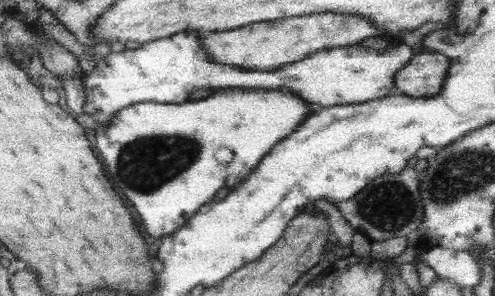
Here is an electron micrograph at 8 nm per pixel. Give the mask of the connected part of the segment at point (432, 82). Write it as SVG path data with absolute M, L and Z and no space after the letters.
M415 52L406 64L395 72L394 92L414 98L434 96L441 89L449 64L448 57L440 53Z

